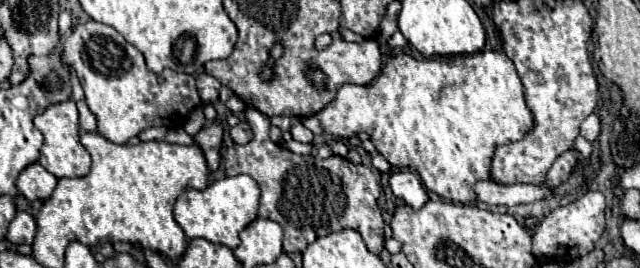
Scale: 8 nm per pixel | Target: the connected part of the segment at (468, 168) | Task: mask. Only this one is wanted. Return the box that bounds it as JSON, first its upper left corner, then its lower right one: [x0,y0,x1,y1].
[316,51,534,203]

